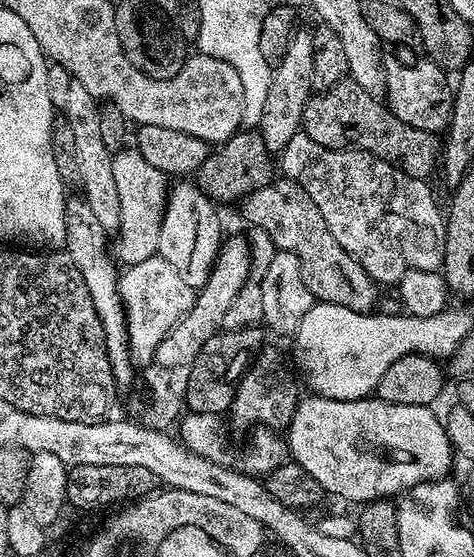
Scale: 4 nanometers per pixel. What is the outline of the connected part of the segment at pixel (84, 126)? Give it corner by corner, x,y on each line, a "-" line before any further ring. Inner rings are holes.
72,81
68,92
66,107
62,110
63,117
70,123
74,134
74,143
78,150
78,181
84,184
82,196
90,203
90,211
98,218
98,223
106,231
115,231
120,227
120,208
118,207
118,187
114,183
113,154
108,153
102,143
100,124
98,123
101,106
96,97
82,87
82,83

